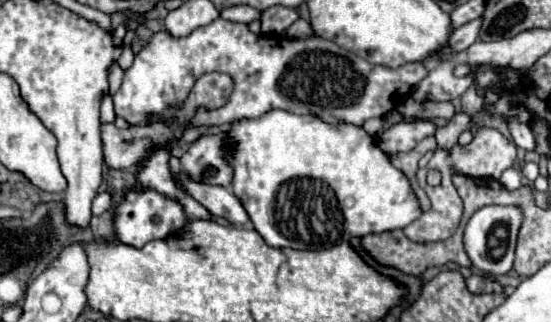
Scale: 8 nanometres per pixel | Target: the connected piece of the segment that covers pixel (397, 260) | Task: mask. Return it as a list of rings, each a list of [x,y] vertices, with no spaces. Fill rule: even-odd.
[[[465,219],[461,221],[459,229],[445,241],[435,241],[435,243],[415,243],[411,241],[403,231],[395,229],[395,231],[387,231],[387,233],[373,233],[373,235],[367,235],[361,239],[363,243],[363,249],[381,265],[391,265],[391,267],[397,267],[401,269],[403,273],[407,275],[421,275],[427,267],[439,267],[439,265],[445,265],[449,261],[461,265],[461,267],[471,267],[471,259],[467,257],[465,249],[463,249],[463,225],[465,225]]]

